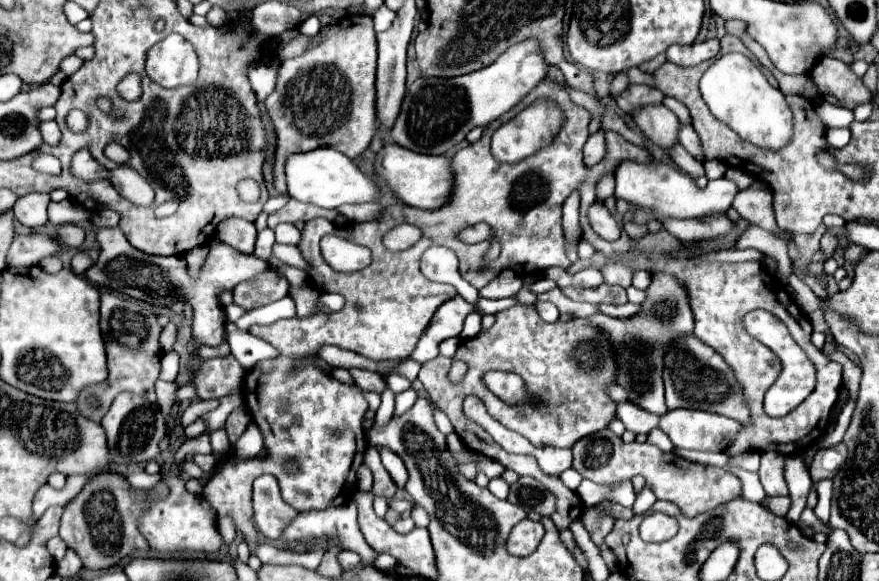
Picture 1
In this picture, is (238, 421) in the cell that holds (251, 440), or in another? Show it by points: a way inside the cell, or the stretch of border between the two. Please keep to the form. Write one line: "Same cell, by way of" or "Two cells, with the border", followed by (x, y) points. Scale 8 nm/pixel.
Two cells, with the border (231, 444), (234, 444), (244, 434), (244, 431), (246, 431), (248, 425), (251, 422), (253, 422)

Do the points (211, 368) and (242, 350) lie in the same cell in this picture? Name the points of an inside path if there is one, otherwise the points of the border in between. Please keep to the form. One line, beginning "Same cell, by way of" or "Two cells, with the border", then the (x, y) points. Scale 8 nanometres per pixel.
Two cells, with the border (231, 354), (234, 355), (234, 357), (236, 357), (236, 359), (240, 362), (240, 365), (242, 365), (242, 367), (245, 370), (247, 370)

